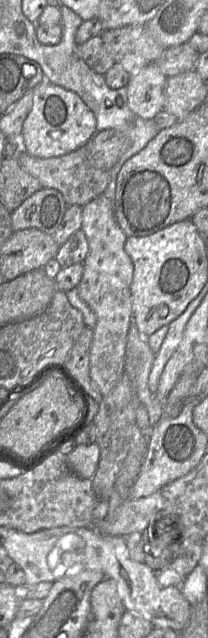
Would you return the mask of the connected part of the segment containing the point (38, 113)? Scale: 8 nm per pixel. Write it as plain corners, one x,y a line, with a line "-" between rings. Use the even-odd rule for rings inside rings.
44,81
33,89
34,100
21,132
21,149
31,156
53,158
84,146
97,133
92,110
75,92

